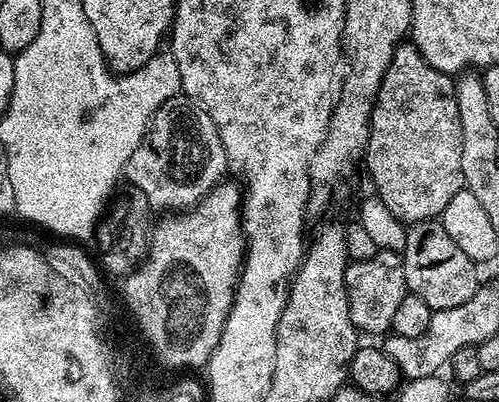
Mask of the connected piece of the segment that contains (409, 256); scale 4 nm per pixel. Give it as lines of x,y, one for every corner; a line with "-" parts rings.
432,219
407,225
407,238
401,256
407,292
429,303
433,311
461,307
461,303
473,299
479,290
481,278
475,270
478,269
476,262
471,261
469,255
465,255
465,251
453,243
453,239
449,239
442,220

